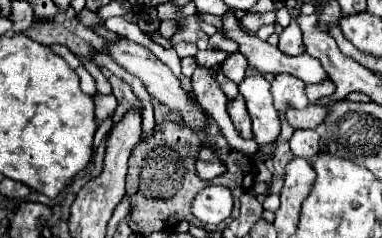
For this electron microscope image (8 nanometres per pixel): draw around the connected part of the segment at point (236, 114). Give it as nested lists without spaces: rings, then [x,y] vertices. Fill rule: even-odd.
[[[237,96],[235,100],[229,100],[229,116],[231,116],[231,120],[235,124],[235,130],[239,132],[241,138],[245,138],[245,140],[255,138],[253,132],[251,132],[251,118],[247,114],[247,108],[245,108],[241,96]]]

